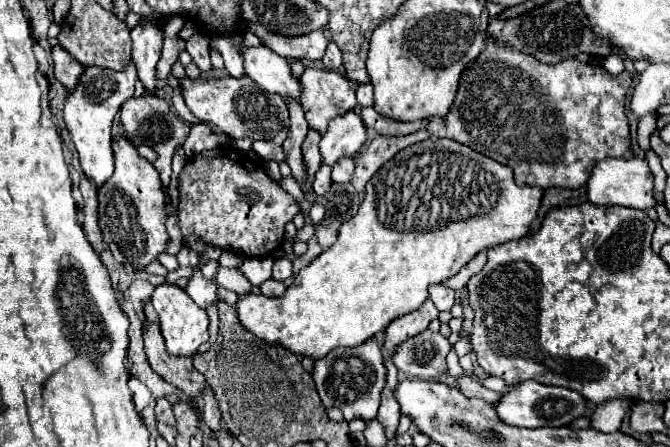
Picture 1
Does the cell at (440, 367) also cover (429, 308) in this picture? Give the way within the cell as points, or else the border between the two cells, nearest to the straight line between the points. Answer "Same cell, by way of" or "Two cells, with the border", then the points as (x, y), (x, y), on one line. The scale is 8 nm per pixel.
Two cells, with the border (391, 354), (395, 352), (396, 347), (399, 347), (410, 337), (415, 337), (429, 329)

